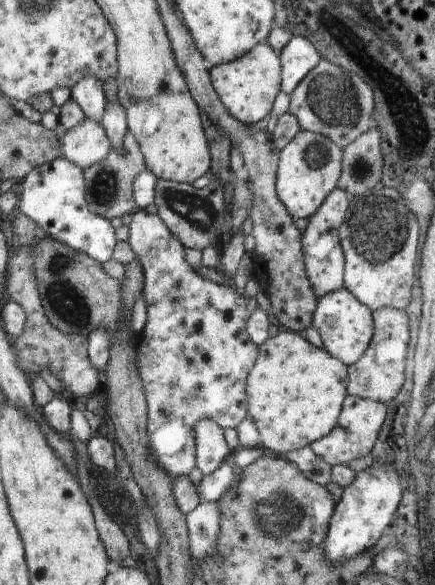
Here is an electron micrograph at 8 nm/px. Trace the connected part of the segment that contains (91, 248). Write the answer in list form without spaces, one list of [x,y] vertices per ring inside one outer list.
[[[67,158],[41,163],[18,185],[21,203],[19,211],[29,214],[37,225],[53,240],[69,245],[74,250],[104,264],[112,257],[117,242],[111,222],[88,208],[84,196],[84,169]]]

